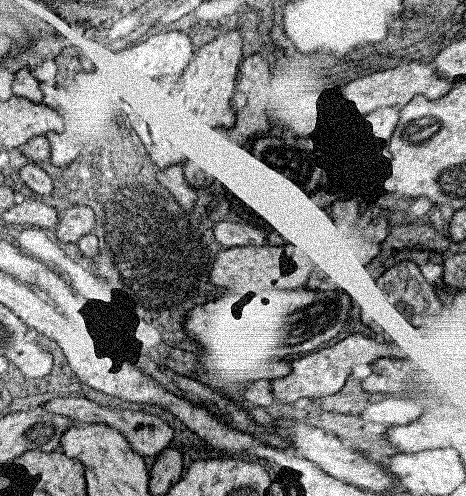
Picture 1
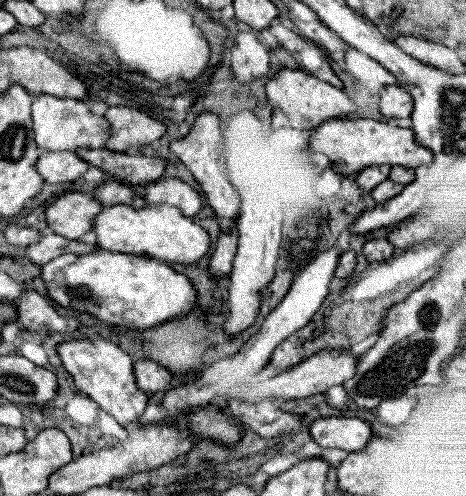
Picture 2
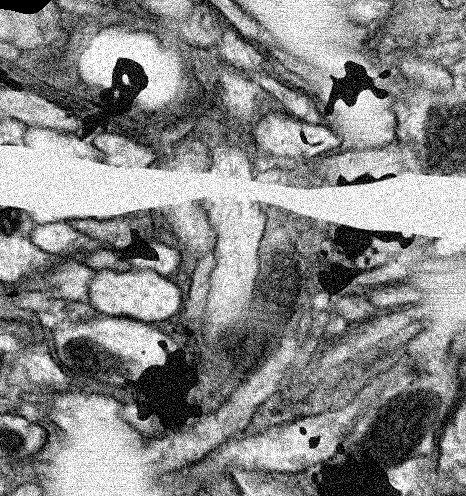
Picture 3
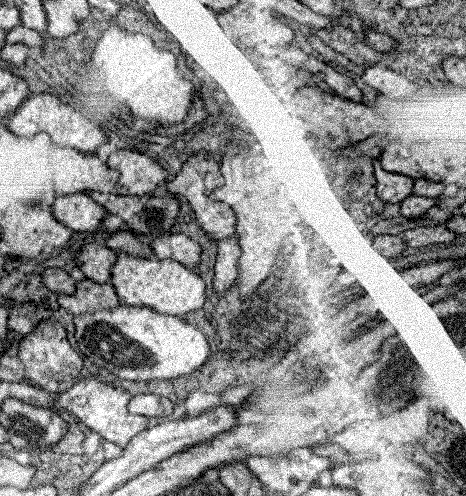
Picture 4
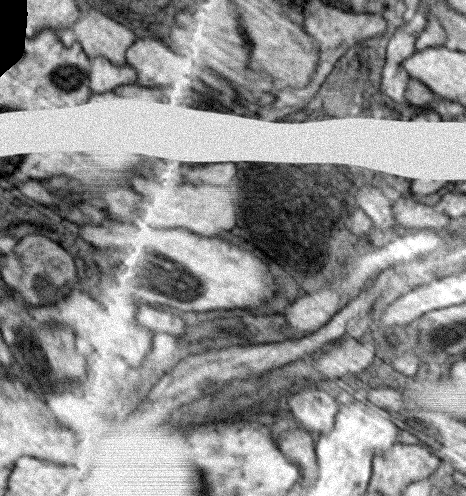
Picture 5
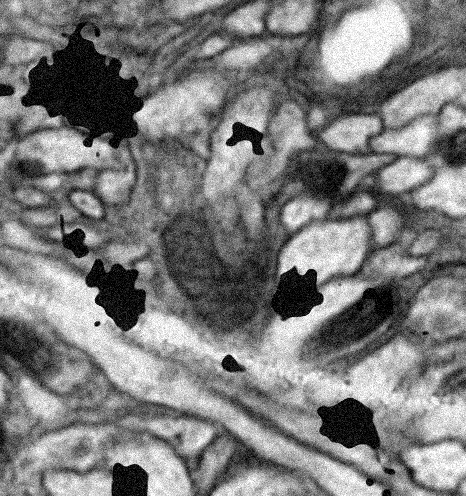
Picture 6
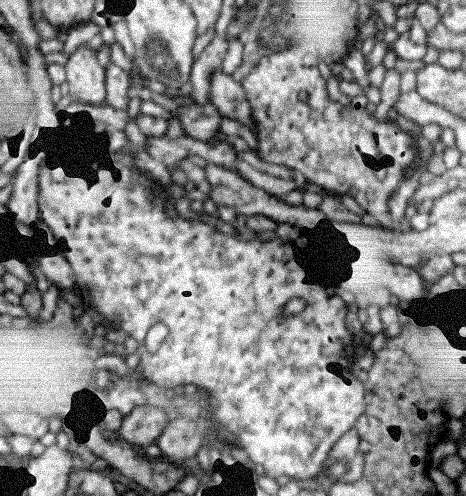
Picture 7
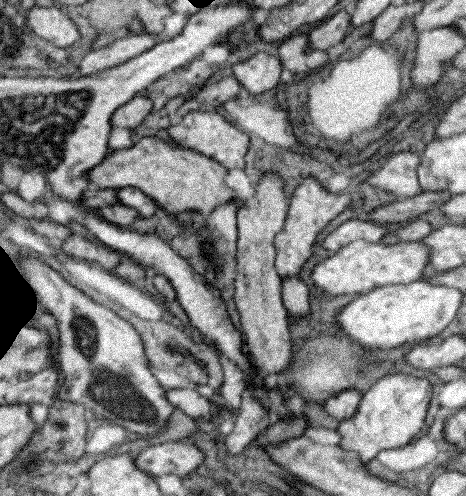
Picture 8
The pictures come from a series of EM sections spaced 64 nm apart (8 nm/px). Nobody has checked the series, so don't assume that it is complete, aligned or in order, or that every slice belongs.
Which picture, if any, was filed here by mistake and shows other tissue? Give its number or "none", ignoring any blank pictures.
7

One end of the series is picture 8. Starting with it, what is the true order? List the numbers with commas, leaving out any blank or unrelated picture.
8, 2, 3, 4, 6, 1, 5

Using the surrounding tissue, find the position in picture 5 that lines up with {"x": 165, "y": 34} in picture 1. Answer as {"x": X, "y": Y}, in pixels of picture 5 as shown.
{"x": 329, "y": 9}

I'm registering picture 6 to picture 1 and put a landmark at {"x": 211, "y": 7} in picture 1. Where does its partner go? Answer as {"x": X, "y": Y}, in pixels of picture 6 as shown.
{"x": 244, "y": 48}

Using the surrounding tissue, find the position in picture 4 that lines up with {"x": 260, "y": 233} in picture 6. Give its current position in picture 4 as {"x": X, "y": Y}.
{"x": 222, "y": 265}

